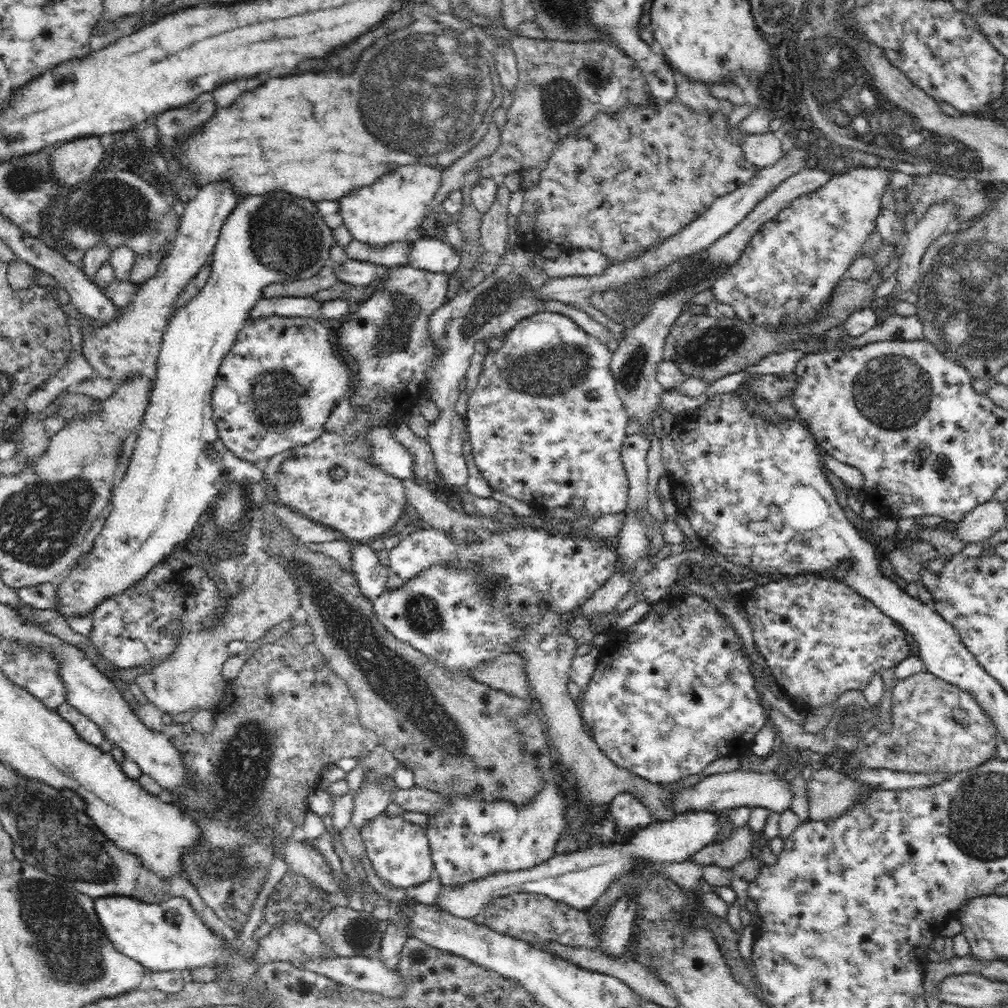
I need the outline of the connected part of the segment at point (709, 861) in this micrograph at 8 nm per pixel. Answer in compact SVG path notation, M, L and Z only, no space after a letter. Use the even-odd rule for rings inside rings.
M744 826L742 830L736 830L728 836L724 836L720 842L708 844L706 848L698 850L694 858L698 864L706 866L720 866L722 870L734 870L740 862L752 856L752 830L750 826Z

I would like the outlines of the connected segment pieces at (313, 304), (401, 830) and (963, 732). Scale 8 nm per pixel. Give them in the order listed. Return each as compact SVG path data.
M284 296L284 298L262 298L258 300L252 310L248 310L248 316L244 322L254 322L254 320L264 320L272 316L282 316L282 318L312 318L316 316L318 308L322 302L314 298L294 298Z
M382 812L378 818L370 820L360 828L362 842L366 846L366 866L372 870L374 876L382 878L382 882L392 884L396 888L410 888L420 886L432 878L434 860L432 860L432 846L428 840L428 828L412 824L404 820L404 816L388 816Z
M918 672L904 680L898 680L892 688L892 730L890 730L890 734L880 734L874 744L860 746L856 750L856 756L860 760L860 766L866 766L866 768L876 768L876 770L884 768L884 770L908 772L908 774L916 774L916 776L918 774L956 776L964 770L972 770L980 764L996 758L1000 740L1002 740L1002 734L996 728L994 718L990 718L980 708L980 704L976 702L976 698L970 692L960 690L952 684L946 684L936 674Z

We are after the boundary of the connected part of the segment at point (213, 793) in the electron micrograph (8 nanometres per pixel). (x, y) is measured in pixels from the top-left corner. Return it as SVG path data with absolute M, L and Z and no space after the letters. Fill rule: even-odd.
M306 622L296 626L290 634L282 636L274 644L264 644L254 652L254 656L242 666L238 678L234 682L234 704L230 710L222 712L216 718L216 728L210 732L194 730L190 734L174 736L172 746L180 754L180 762L184 768L184 778L176 786L176 790L164 790L162 798L180 808L184 814L196 822L200 836L198 842L180 852L180 864L184 868L186 878L196 886L206 906L210 906L224 924L228 924L236 936L250 918L256 896L260 894L262 884L270 872L270 862L276 856L276 830L280 828L280 814L288 816L290 826L296 826L300 834L308 814L308 796L316 790L316 780L322 780L322 772L326 766L340 762L342 758L370 754L374 750L374 738L360 726L358 722L358 706L340 676L336 676L324 654L316 646L316 634L312 626ZM188 790L208 792L212 798L212 808L192 806L188 802ZM226 862L234 862L232 868L222 870Z

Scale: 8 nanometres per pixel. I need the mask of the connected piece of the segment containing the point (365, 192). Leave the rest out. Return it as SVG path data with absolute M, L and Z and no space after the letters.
M424 162L396 164L394 170L386 170L372 184L346 192L340 200L340 216L354 240L372 248L404 242L406 238L420 234L420 226L430 212L430 206L444 182L444 168Z

